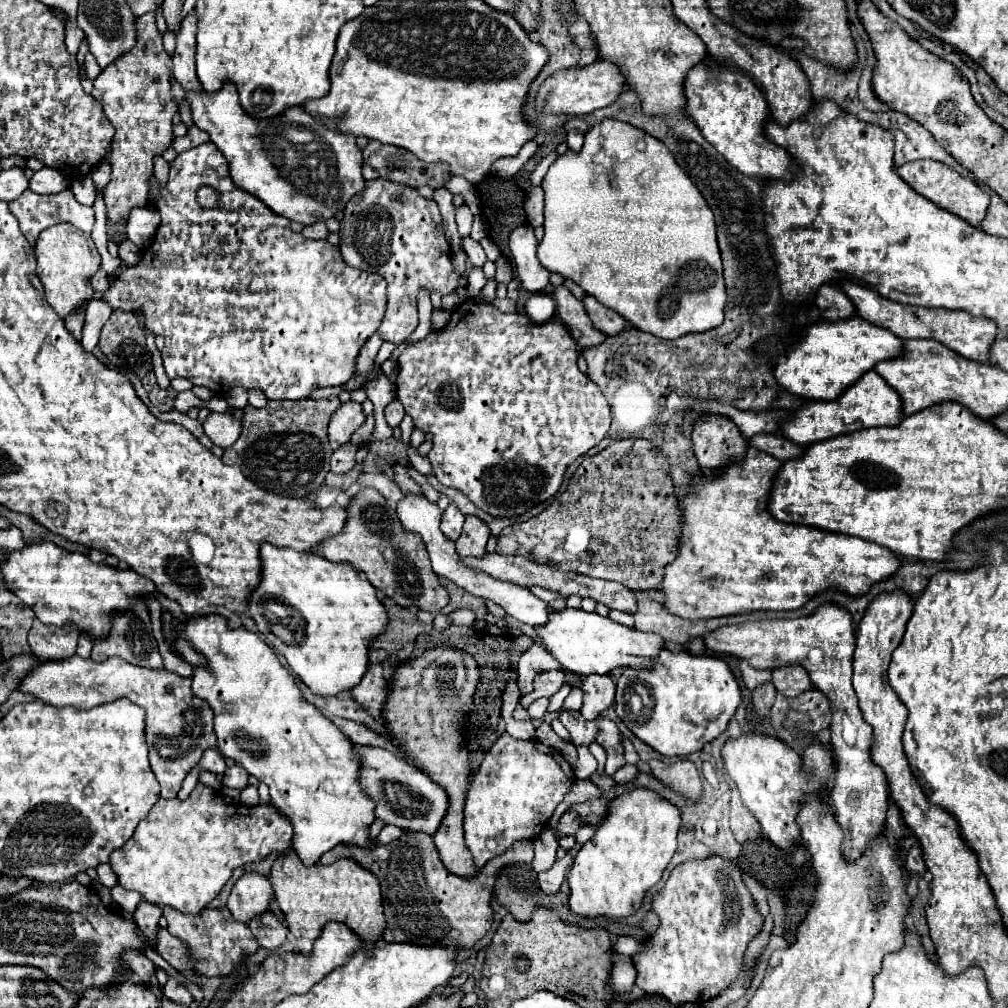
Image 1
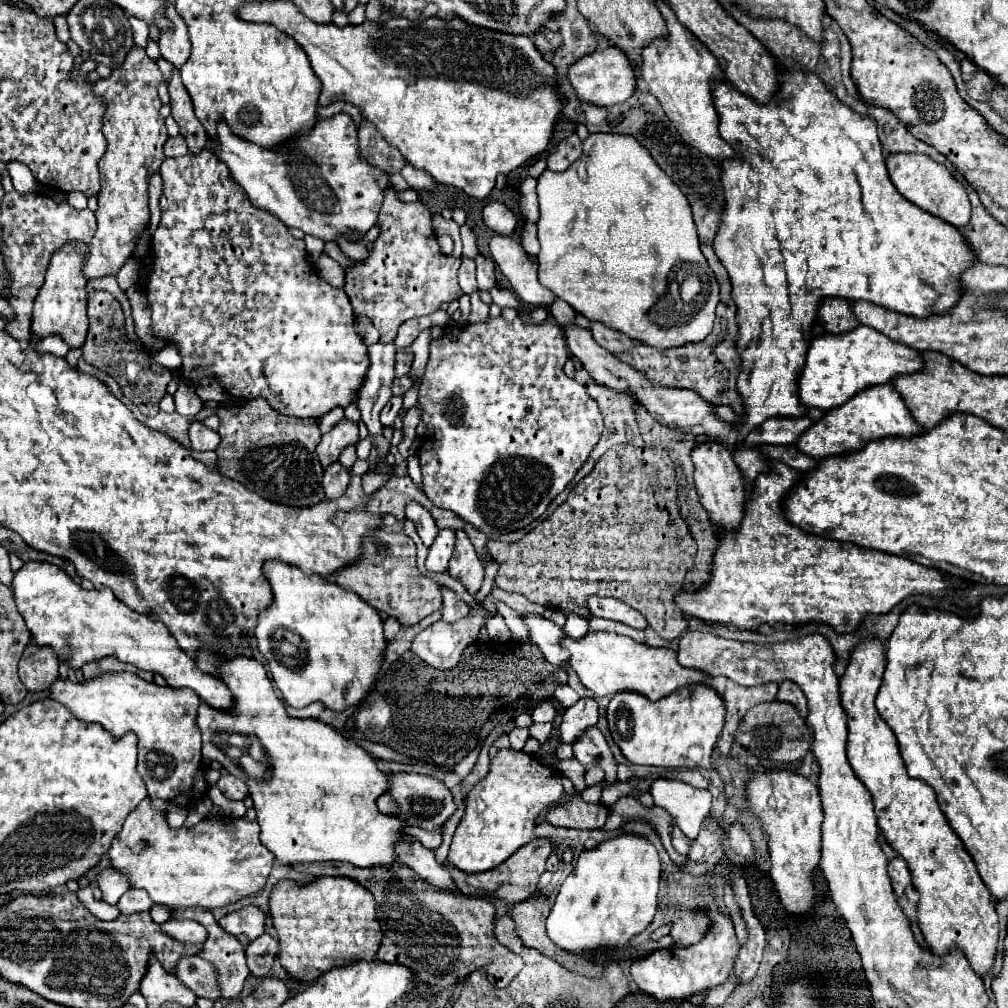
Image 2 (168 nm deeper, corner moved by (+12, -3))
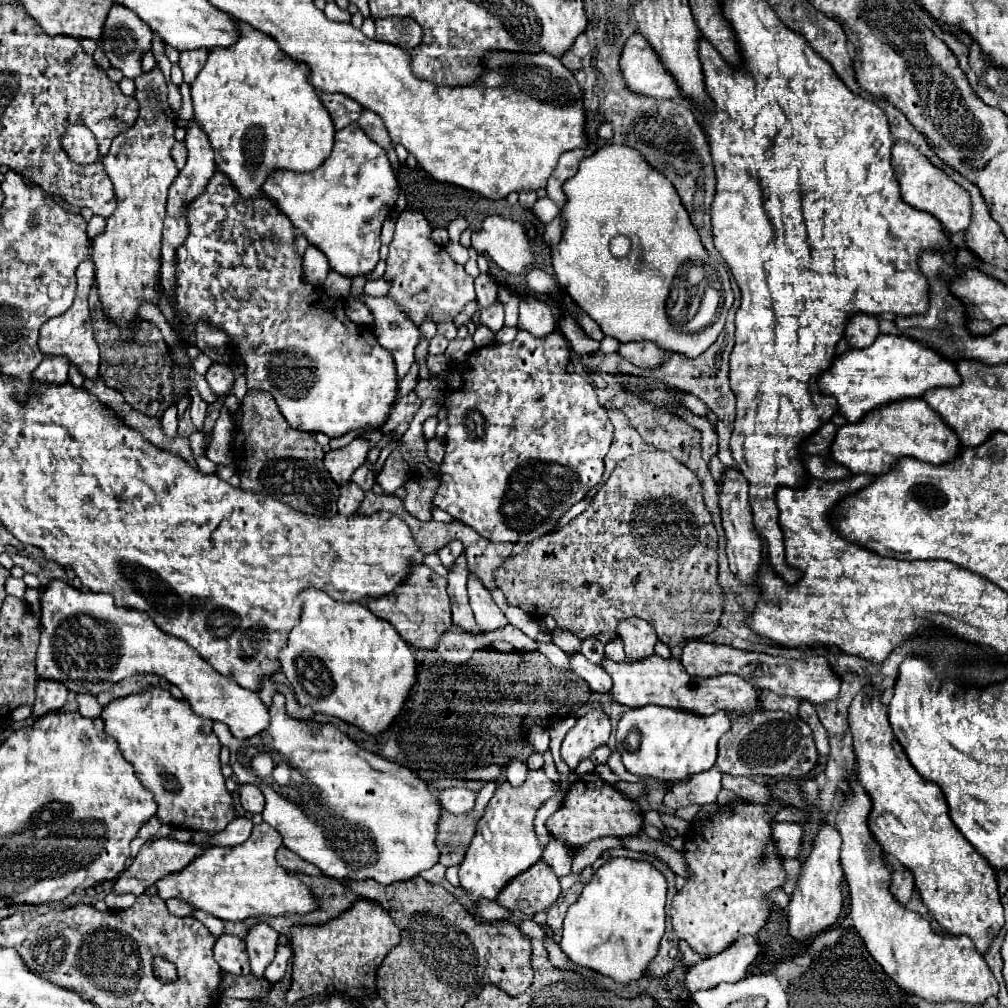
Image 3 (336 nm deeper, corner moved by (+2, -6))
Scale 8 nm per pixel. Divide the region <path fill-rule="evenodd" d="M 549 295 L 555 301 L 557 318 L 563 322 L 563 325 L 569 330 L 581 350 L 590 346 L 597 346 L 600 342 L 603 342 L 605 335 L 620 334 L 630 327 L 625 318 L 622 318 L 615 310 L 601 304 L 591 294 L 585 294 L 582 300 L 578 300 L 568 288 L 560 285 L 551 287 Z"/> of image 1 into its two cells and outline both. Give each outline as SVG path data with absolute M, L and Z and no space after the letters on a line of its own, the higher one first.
M564 285L551 287L549 295L555 301L557 318L563 322L581 350L603 342L605 335L589 319L582 300L575 298Z
M585 294L582 302L589 315L589 319L595 325L595 328L604 335L612 336L614 334L620 334L623 330L630 327L630 324L625 318L622 318L615 310L601 304L591 294Z

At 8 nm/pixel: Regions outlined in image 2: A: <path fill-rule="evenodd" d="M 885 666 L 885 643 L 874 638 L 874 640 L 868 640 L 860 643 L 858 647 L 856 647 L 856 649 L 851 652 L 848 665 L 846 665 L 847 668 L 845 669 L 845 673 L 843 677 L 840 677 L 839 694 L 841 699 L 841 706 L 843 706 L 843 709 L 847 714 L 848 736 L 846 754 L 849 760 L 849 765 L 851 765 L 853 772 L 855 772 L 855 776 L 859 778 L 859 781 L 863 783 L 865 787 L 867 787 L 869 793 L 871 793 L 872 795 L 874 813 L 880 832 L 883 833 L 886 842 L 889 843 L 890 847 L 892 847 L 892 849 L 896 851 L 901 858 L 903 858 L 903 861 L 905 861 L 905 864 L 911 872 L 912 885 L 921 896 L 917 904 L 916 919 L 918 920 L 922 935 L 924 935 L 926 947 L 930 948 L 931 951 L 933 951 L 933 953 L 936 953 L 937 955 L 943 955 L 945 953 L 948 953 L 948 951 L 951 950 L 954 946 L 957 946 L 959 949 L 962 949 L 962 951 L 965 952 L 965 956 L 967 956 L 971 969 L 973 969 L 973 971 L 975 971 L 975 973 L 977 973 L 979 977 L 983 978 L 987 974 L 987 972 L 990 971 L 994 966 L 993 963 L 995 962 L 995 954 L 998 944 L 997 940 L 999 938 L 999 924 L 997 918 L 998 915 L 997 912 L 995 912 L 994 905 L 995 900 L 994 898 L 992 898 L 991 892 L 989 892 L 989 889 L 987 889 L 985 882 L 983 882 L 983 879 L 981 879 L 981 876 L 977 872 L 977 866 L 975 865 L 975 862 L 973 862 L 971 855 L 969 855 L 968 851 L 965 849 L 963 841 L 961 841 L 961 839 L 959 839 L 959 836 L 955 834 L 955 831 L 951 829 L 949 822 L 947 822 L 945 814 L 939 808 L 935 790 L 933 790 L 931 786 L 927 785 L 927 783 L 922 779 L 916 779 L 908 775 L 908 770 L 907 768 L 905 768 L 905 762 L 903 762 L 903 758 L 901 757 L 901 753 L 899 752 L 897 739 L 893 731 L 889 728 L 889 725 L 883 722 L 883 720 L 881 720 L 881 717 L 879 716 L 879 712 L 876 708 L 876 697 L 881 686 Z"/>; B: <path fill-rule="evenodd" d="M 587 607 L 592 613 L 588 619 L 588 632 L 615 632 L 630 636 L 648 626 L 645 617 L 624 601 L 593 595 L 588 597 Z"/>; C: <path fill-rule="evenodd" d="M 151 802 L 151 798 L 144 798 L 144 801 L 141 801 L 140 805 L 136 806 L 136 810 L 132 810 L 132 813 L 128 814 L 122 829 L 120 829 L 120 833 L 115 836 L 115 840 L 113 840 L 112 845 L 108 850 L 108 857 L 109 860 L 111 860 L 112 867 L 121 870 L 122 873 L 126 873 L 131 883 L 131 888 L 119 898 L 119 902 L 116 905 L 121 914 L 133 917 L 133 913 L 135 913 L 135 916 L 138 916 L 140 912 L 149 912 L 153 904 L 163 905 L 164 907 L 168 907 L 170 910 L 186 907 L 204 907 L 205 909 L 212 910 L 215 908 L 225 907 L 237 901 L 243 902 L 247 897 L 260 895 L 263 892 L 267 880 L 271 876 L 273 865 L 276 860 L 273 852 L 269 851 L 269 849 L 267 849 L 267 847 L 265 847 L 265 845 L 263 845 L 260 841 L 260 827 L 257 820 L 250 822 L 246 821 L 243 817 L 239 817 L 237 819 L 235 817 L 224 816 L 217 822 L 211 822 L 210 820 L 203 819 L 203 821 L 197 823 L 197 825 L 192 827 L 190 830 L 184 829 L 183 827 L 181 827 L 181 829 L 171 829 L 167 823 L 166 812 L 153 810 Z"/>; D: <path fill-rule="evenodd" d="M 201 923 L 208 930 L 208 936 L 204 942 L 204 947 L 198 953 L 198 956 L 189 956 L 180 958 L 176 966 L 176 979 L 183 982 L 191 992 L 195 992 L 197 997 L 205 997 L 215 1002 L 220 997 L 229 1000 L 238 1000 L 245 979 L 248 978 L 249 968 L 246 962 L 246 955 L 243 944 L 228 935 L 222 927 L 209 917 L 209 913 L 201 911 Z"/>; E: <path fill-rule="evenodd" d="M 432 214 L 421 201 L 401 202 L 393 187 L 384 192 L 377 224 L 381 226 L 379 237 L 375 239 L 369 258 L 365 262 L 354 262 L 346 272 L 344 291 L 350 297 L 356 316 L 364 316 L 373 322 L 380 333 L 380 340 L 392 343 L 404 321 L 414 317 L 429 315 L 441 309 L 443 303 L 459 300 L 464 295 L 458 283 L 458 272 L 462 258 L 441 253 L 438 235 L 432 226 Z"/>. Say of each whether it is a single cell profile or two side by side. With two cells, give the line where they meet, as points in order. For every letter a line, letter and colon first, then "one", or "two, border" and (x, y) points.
A: one
B: two, border (592, 616), (622, 622), (634, 631)
C: two, border (131, 888), (141, 888), (154, 903)
D: two, border (198, 956), (205, 958), (214, 966), (219, 991), (222, 996)
E: one

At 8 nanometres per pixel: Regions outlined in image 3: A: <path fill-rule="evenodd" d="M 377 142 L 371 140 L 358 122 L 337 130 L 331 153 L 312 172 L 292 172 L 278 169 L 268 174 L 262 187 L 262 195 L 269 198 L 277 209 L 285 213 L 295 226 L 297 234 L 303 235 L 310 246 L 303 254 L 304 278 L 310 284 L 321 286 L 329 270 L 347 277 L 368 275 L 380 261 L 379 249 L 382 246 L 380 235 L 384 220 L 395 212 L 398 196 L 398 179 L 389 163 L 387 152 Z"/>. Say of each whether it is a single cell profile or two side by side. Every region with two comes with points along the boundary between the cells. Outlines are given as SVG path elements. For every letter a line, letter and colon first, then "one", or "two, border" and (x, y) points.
A: two, border (310, 245), (314, 245), (326, 257), (331, 269)

